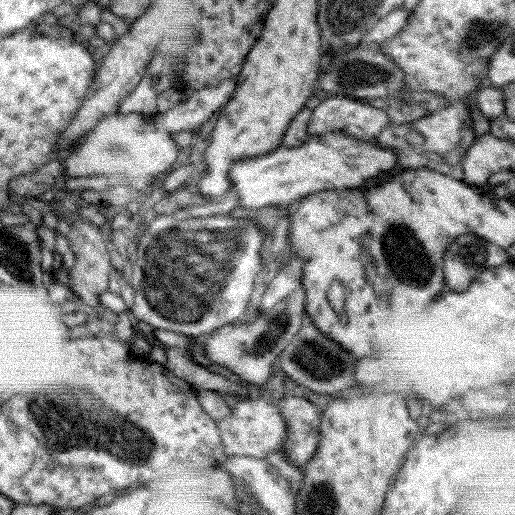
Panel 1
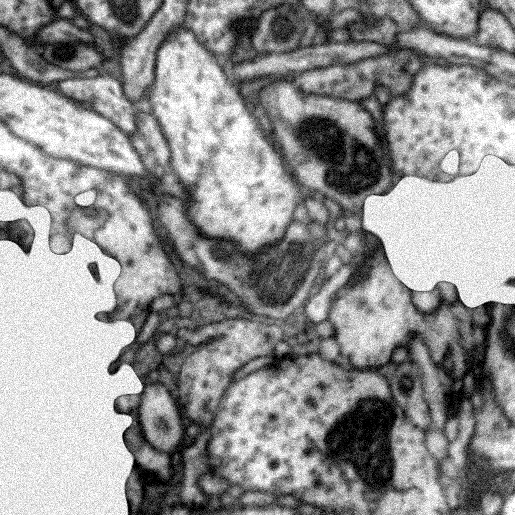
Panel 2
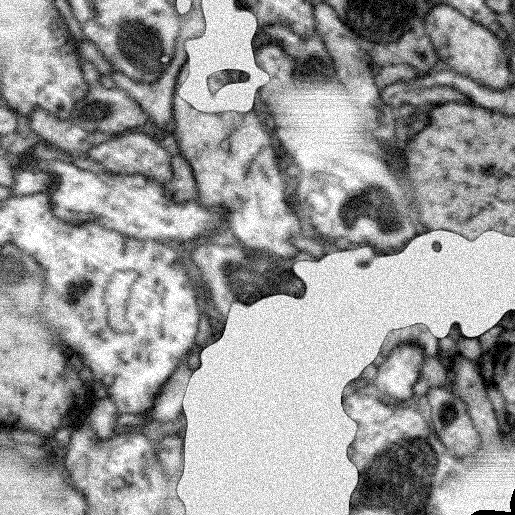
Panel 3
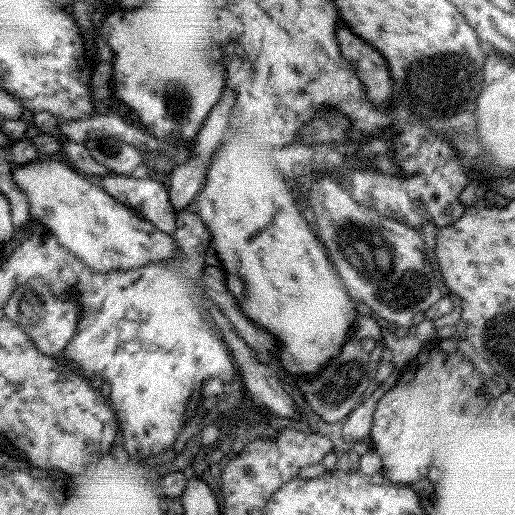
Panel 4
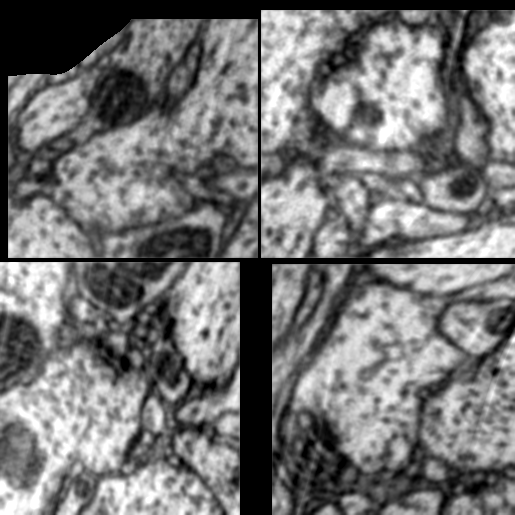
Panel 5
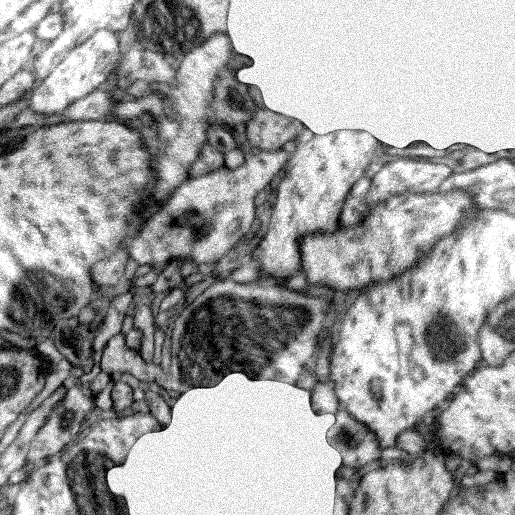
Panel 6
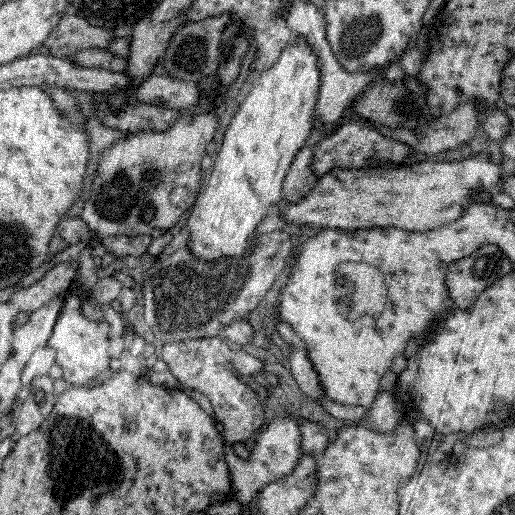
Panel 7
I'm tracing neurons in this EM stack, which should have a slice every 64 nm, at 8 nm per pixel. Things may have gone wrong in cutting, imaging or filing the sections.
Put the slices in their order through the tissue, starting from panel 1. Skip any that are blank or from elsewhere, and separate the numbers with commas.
1, 6, 3, 7, 2, 4, 5

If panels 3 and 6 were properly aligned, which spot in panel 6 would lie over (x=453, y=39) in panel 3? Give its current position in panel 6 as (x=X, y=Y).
(x=96, y=62)

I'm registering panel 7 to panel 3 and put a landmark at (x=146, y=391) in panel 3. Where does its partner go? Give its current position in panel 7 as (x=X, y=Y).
(x=341, y=378)

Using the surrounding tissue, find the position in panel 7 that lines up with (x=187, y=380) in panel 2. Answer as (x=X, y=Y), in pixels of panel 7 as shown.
(x=254, y=413)

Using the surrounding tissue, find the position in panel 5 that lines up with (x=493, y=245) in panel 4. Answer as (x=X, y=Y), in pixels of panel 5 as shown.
(x=31, y=237)

